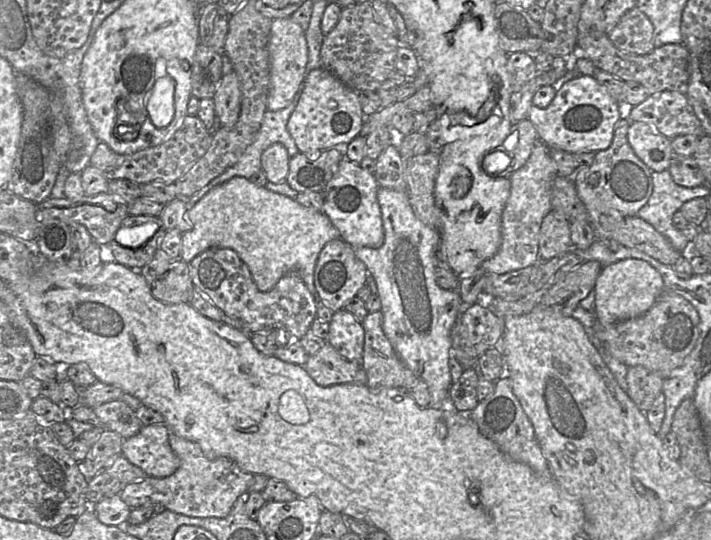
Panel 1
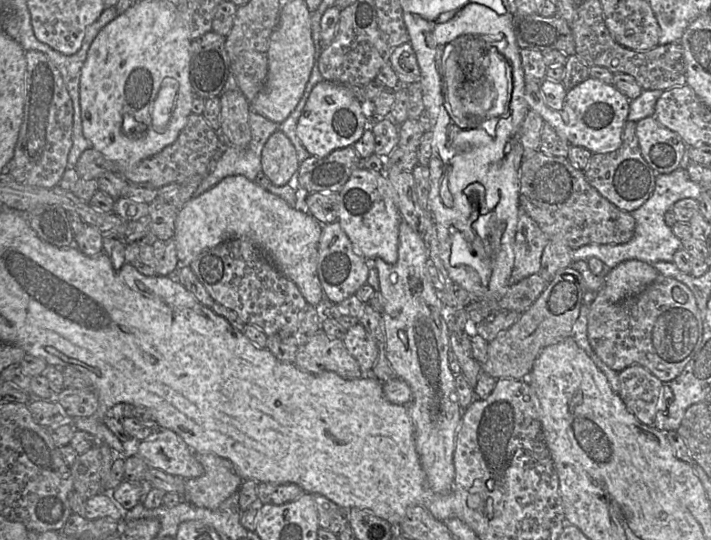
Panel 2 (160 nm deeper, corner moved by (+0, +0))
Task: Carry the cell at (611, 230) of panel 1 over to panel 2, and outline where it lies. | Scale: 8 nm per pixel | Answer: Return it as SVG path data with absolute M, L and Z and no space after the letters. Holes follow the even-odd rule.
M541 151L536 152L532 157L523 160L520 167L520 206L523 210L538 224L540 229L547 235L548 238L560 239L573 250L587 244L622 244L626 243L634 235L635 219L630 212L624 211L616 207L609 200L604 198L594 187L587 181L584 172L576 169L566 157L548 156Z

